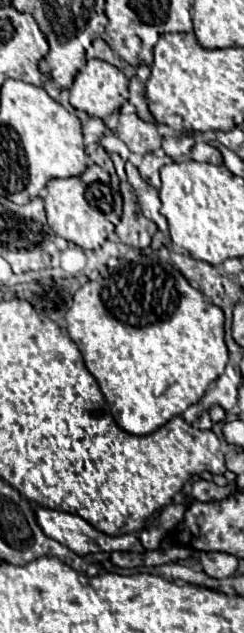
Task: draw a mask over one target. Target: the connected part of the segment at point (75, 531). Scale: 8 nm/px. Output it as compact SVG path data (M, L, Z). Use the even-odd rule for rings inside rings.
M37 507L35 513L37 513L37 523L41 525L41 529L45 529L45 535L53 537L55 541L61 541L75 553L97 553L97 551L105 551L105 553L139 551L143 553L145 551L135 533L111 537L91 527L79 515L43 509L43 507Z

